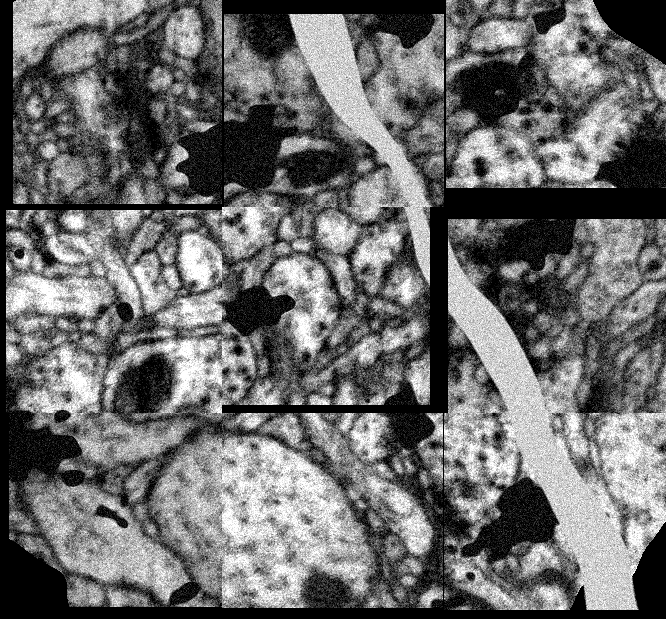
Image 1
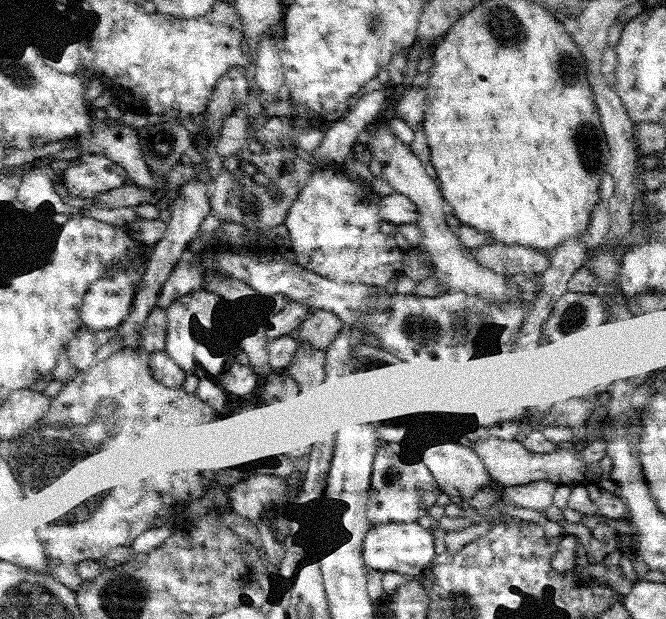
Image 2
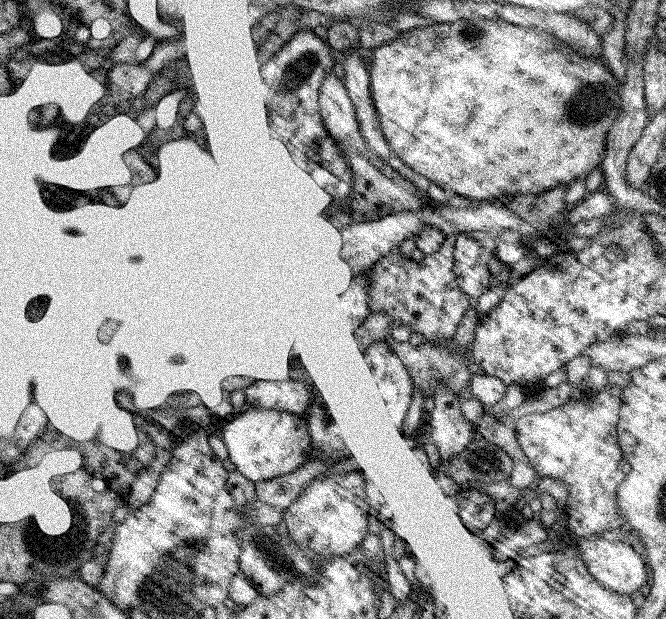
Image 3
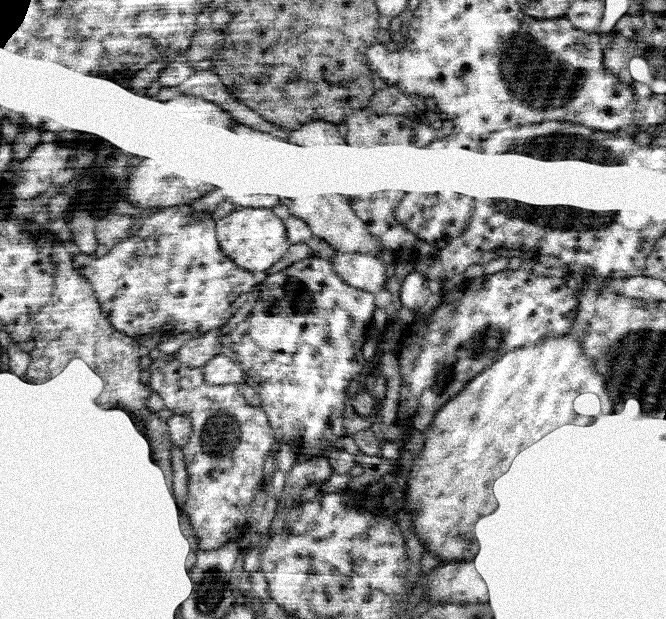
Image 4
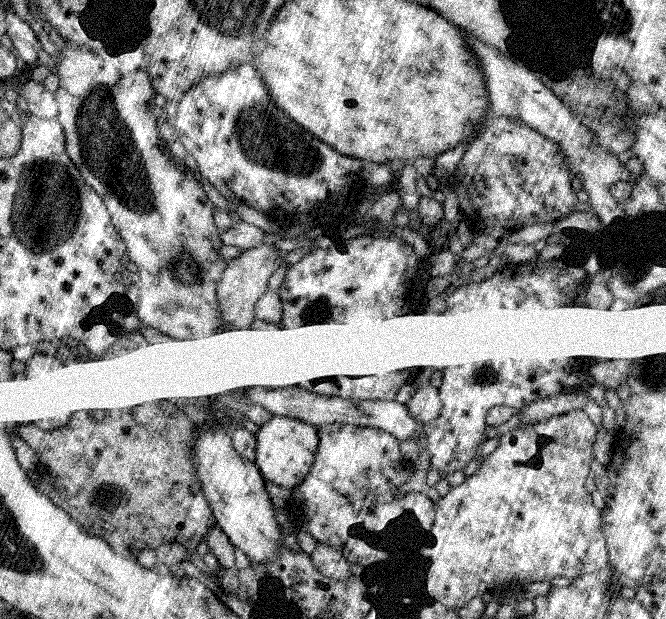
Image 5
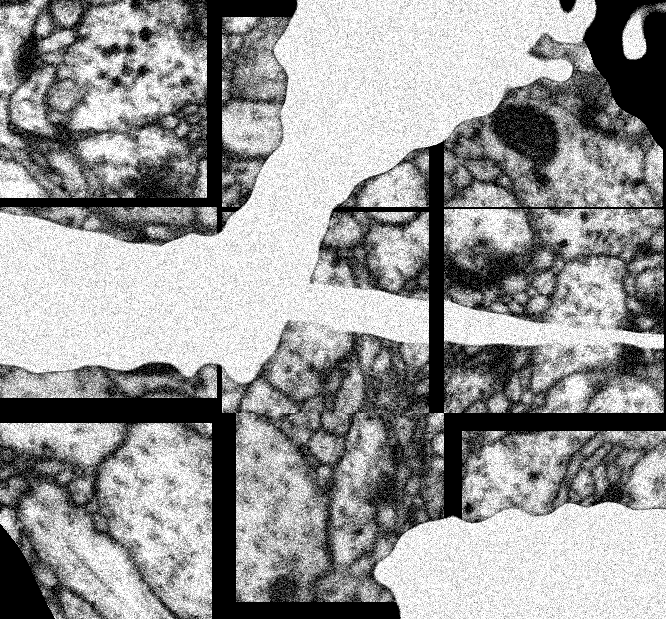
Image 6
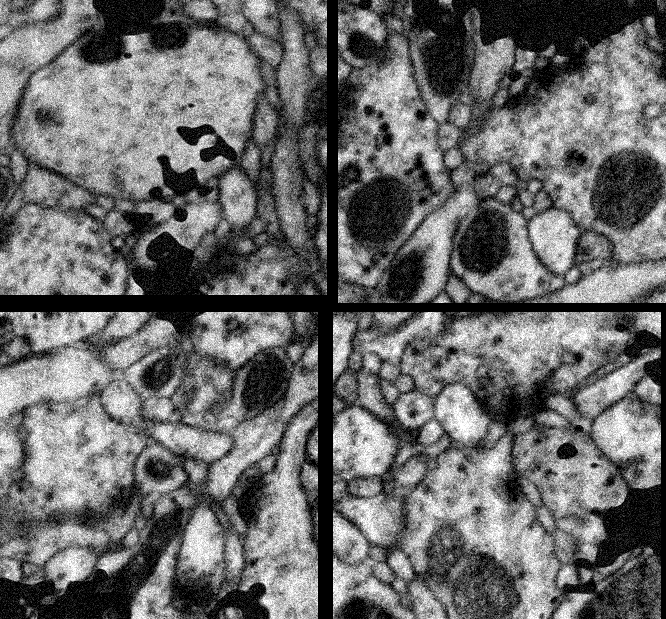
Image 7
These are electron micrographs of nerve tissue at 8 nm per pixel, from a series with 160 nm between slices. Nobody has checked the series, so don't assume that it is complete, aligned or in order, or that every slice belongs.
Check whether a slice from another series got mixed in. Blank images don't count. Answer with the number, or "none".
none

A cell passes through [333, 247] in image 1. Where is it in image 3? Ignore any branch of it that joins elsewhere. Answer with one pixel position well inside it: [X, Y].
[280, 393]

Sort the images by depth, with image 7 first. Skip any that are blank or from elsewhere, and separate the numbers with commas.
7, 2, 3, 1, 6, 5, 4

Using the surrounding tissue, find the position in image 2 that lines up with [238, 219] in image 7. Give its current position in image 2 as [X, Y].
[401, 207]

